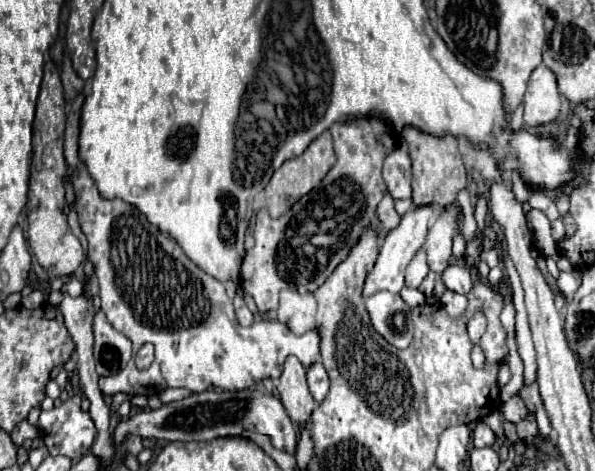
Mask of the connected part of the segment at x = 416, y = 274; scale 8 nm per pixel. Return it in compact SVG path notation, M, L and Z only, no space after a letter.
M419 249L417 255L413 257L413 261L407 265L407 273L405 273L405 285L407 287L419 287L421 281L427 277L429 267L427 267L427 259L425 259L425 251Z

